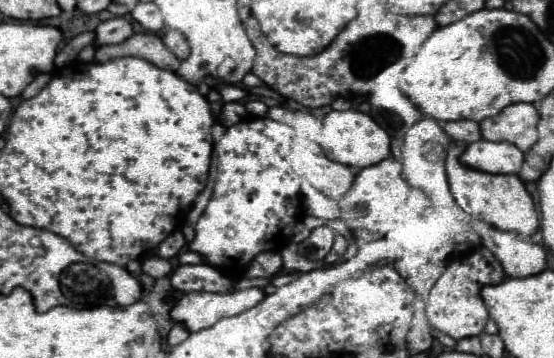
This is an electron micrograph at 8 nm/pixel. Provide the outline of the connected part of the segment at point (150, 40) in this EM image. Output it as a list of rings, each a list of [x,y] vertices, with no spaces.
[[[146,31],[134,33],[132,37],[128,37],[118,45],[102,45],[96,49],[98,63],[106,63],[118,57],[140,57],[154,63],[156,67],[170,69],[170,71],[176,71],[180,67],[180,59],[164,45],[162,37]]]

